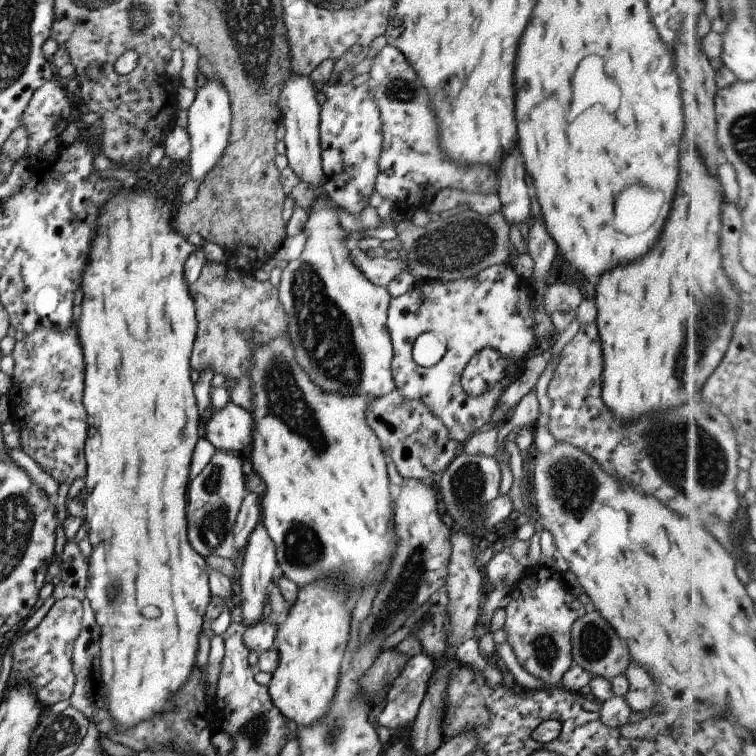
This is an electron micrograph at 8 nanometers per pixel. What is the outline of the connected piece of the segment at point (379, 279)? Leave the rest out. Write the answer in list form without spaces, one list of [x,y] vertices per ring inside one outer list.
[[[353,244],[350,248],[350,260],[374,285],[387,286],[400,272],[404,270],[410,272],[410,269],[404,266],[402,259],[402,257],[392,260],[386,257],[370,258]]]

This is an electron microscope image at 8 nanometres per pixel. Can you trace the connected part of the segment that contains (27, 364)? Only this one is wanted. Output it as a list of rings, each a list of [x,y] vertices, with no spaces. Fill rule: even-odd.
[[[72,322],[64,328],[38,328],[32,334],[19,336],[12,352],[14,372],[9,399],[13,406],[13,418],[20,432],[21,449],[40,465],[59,485],[70,484],[76,478],[86,476],[84,446],[88,437],[88,414],[84,408],[84,358],[78,338],[78,328]]]

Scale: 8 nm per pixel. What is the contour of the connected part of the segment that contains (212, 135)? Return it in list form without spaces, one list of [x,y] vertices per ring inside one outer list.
[[[207,80],[204,86],[196,89],[196,99],[187,111],[186,132],[190,138],[190,154],[187,164],[190,178],[194,181],[204,180],[206,174],[210,174],[222,160],[224,150],[228,146],[228,136],[231,128],[231,109],[228,94],[222,86],[222,82]]]

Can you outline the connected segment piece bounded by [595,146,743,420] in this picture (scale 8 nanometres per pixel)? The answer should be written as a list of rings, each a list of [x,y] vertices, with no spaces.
[[[690,146],[682,148],[680,182],[660,242],[644,258],[616,266],[600,278],[595,324],[603,354],[602,398],[614,416],[632,420],[646,412],[680,406],[686,400],[700,400],[698,396],[703,396],[708,381],[727,357],[736,324],[740,322],[743,298],[724,266],[724,206],[727,206],[724,184],[710,172],[698,146],[696,150],[690,150]]]

